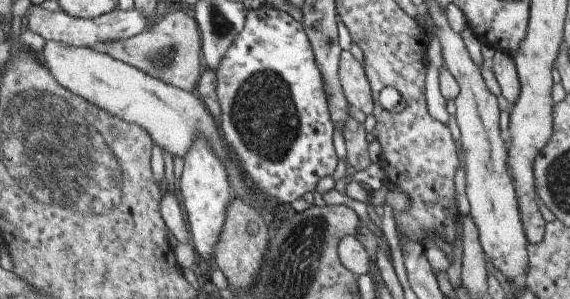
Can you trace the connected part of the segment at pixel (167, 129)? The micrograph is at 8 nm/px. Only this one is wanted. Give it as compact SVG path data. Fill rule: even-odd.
M43 41L41 51L45 61L45 68L49 74L56 79L56 82L70 93L97 105L105 113L123 119L128 123L135 123L141 129L149 133L152 143L162 151L167 151L171 156L183 158L189 145L193 143L193 137L203 135L209 143L209 147L215 151L219 161L225 165L227 171L227 182L234 197L248 198L259 210L259 197L250 185L245 186L241 179L239 166L235 165L225 151L225 143L221 139L217 119L209 115L201 101L192 95L172 86L166 85L163 81L149 77L140 70L121 60L111 59L103 51L87 47L73 47L66 45L62 47L58 42Z

